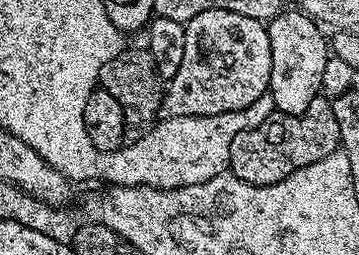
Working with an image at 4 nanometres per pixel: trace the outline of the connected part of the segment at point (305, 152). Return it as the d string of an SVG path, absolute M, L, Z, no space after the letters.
M321 95L310 99L310 107L302 115L276 113L252 130L239 132L230 145L228 169L251 185L273 185L295 169L310 167L310 163L318 163L340 148L338 119L334 119L327 97Z

